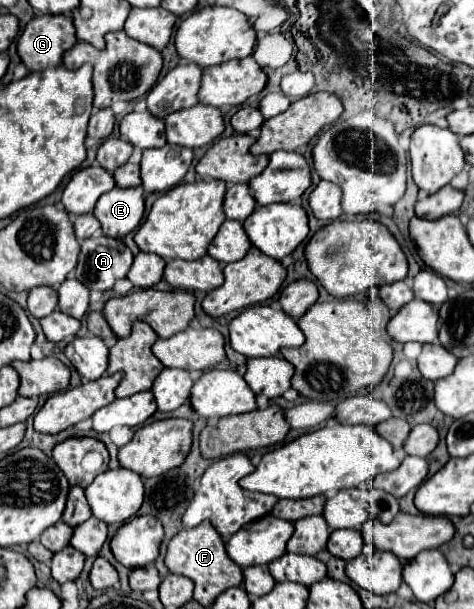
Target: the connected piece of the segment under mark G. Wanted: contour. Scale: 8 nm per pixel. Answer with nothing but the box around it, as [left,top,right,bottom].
[17,16,75,70]

